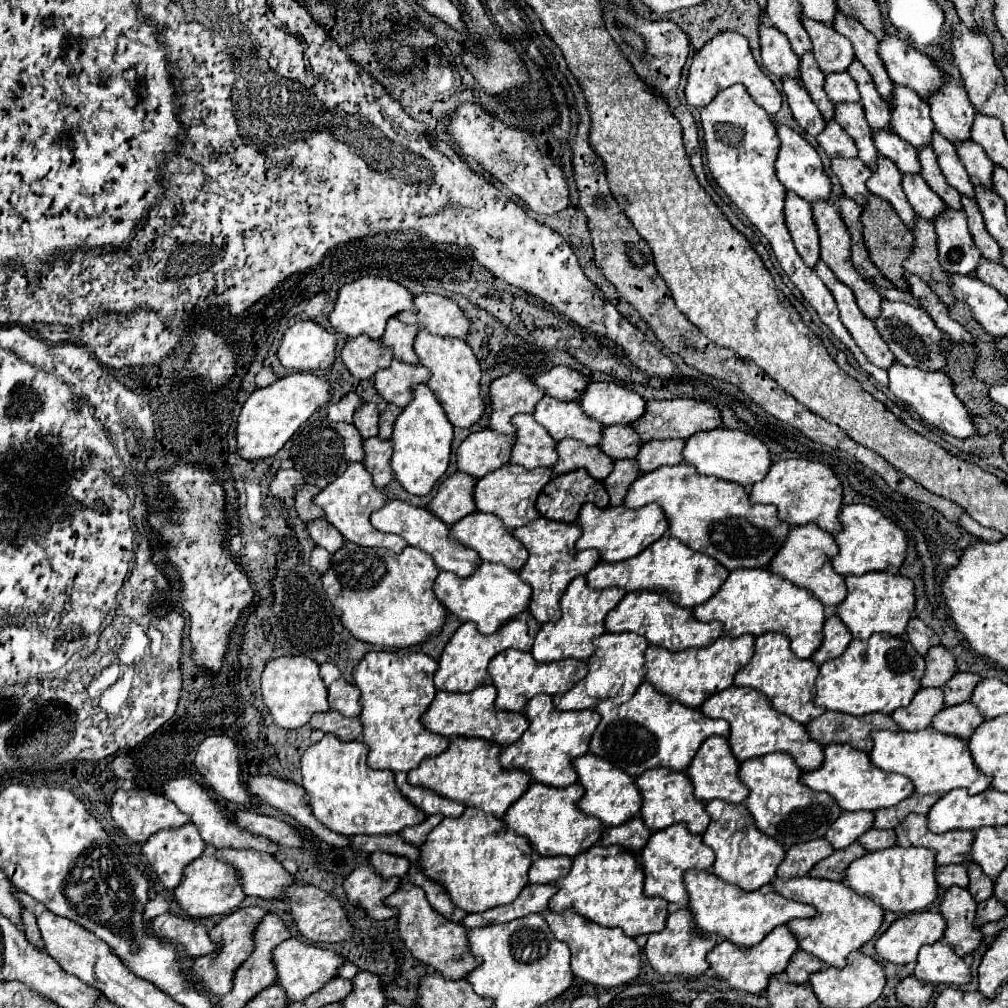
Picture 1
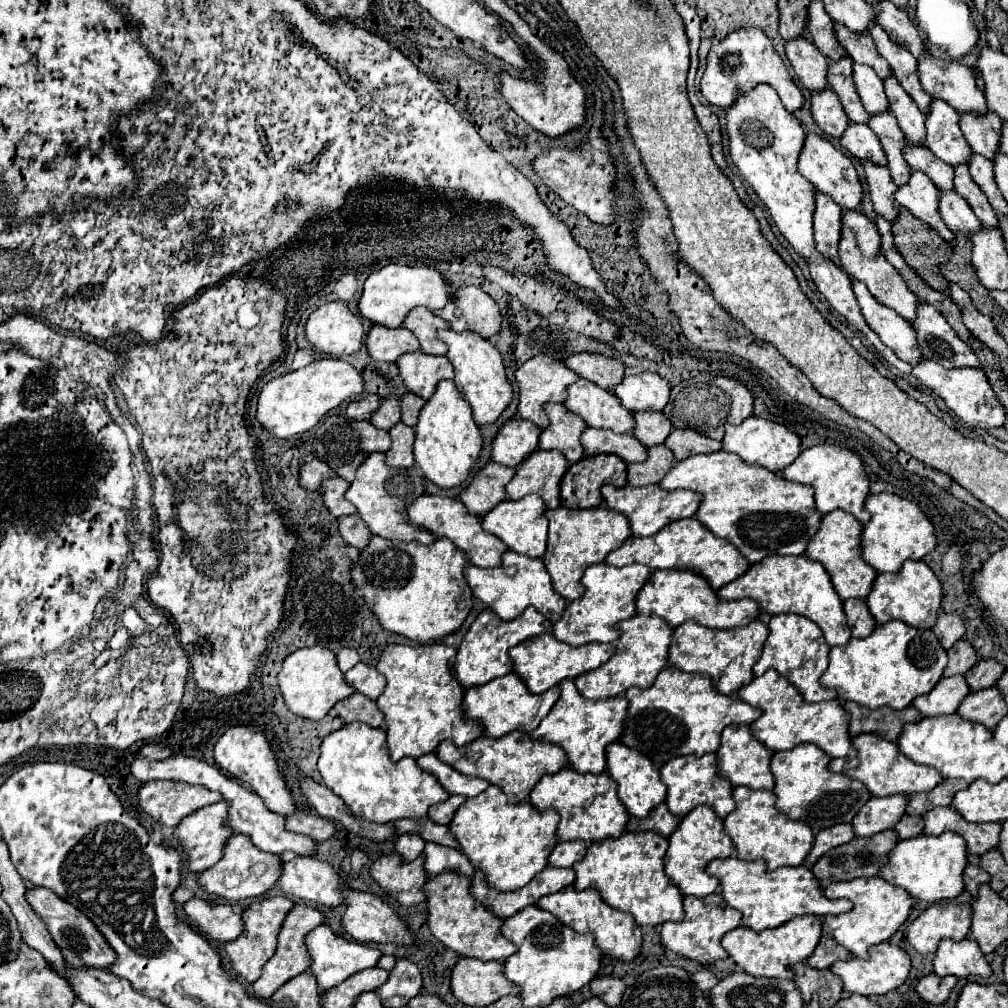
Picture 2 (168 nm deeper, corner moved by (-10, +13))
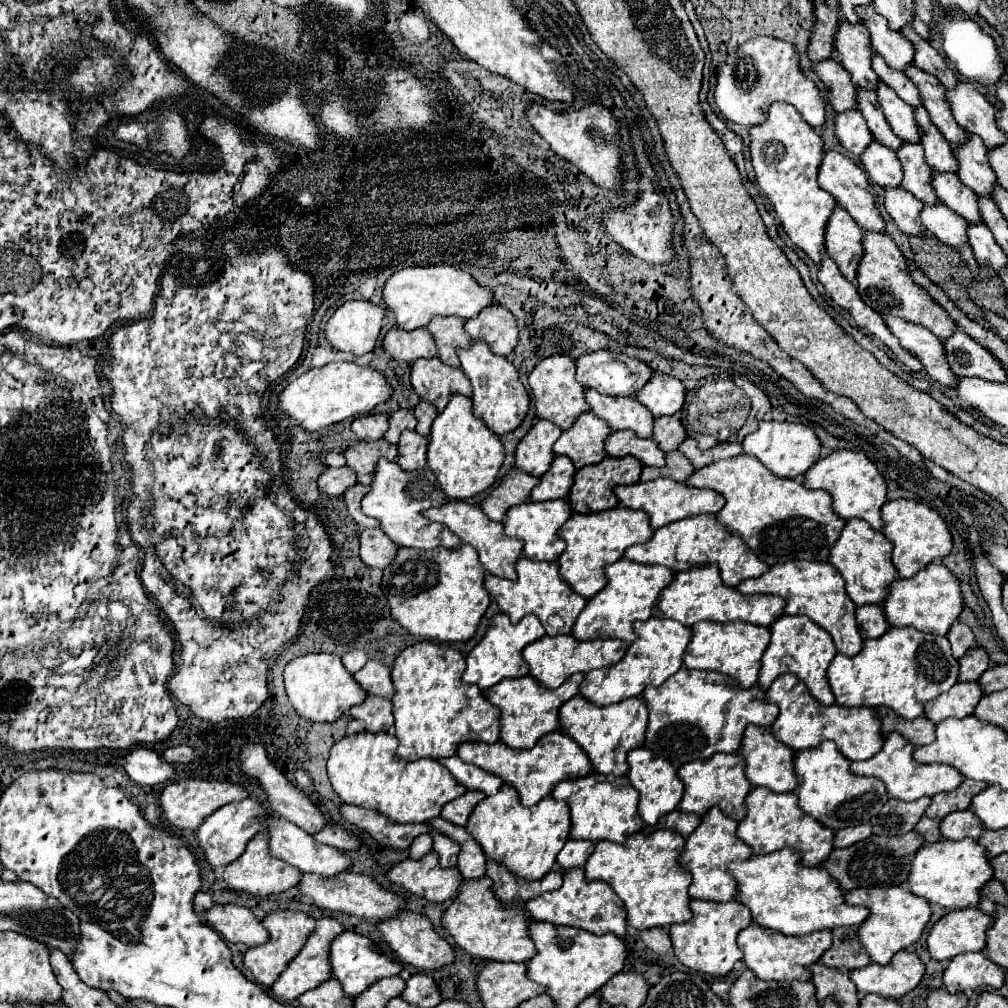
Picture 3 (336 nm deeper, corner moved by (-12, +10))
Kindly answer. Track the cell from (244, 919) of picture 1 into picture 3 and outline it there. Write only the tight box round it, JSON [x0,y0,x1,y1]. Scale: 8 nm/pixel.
[244,910,316,988]

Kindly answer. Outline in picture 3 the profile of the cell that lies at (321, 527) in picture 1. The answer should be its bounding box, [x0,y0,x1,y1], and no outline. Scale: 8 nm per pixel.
[360,528,398,568]

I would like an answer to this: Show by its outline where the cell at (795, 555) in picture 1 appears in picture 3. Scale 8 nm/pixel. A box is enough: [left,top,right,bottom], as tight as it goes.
[828,518,898,606]

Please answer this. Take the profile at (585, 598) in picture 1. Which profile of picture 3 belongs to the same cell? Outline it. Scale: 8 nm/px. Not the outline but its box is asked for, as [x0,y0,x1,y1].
[572,558,674,642]

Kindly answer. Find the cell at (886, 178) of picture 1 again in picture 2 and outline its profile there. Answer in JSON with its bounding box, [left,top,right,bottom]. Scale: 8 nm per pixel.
[896,169,956,245]

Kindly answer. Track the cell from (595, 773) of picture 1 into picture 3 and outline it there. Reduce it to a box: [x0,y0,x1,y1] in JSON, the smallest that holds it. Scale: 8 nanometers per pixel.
[626,748,682,826]

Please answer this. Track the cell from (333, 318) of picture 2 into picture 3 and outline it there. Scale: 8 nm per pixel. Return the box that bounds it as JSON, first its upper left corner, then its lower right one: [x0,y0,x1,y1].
[324,300,382,356]

